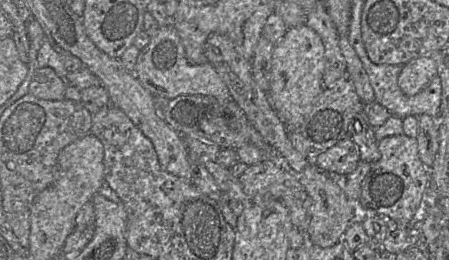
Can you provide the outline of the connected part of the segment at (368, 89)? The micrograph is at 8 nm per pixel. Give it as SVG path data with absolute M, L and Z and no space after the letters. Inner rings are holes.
M339 36L339 46L360 99L364 104L374 103L375 94L369 77L356 51L349 43L348 36Z

